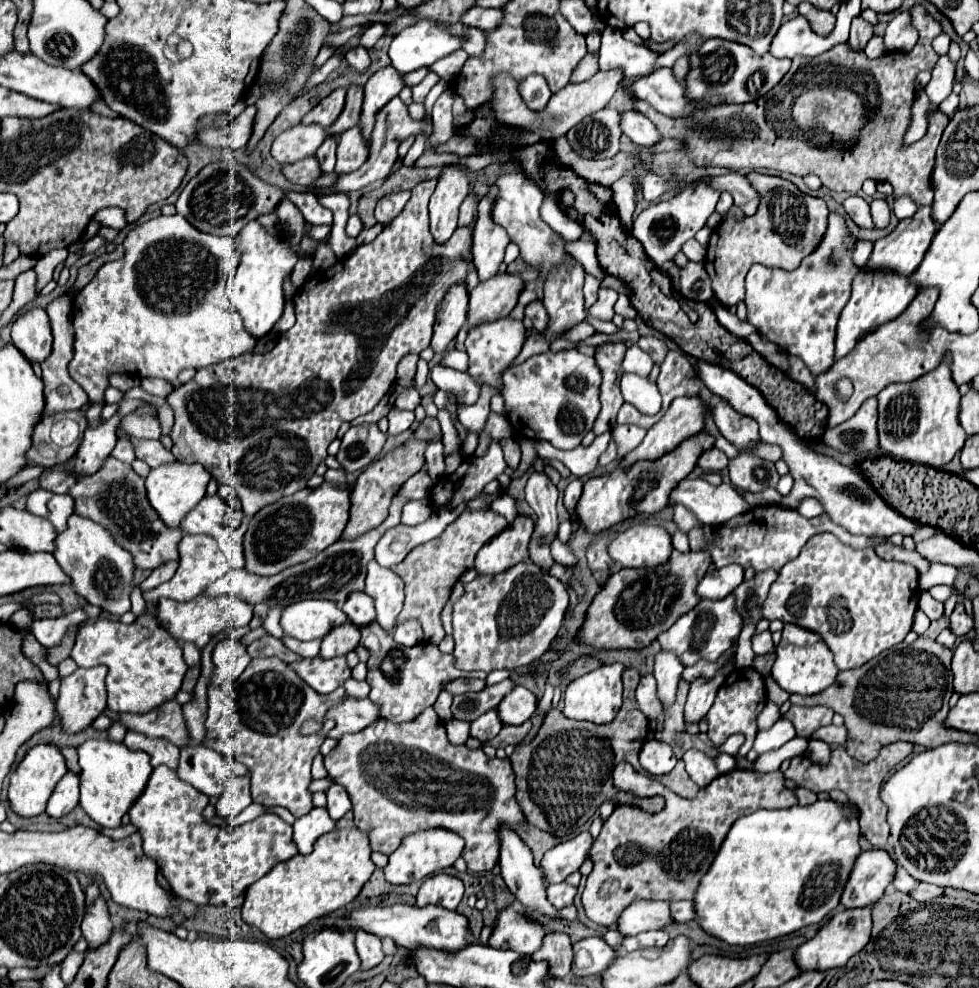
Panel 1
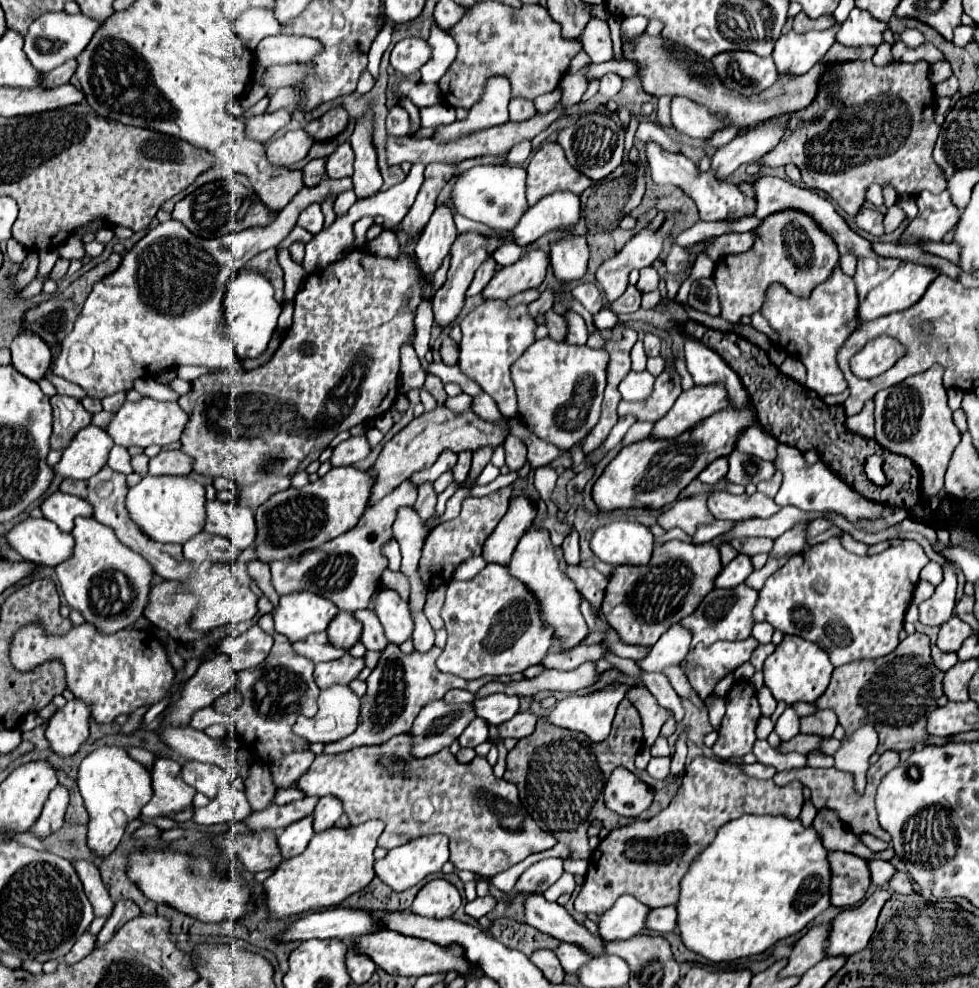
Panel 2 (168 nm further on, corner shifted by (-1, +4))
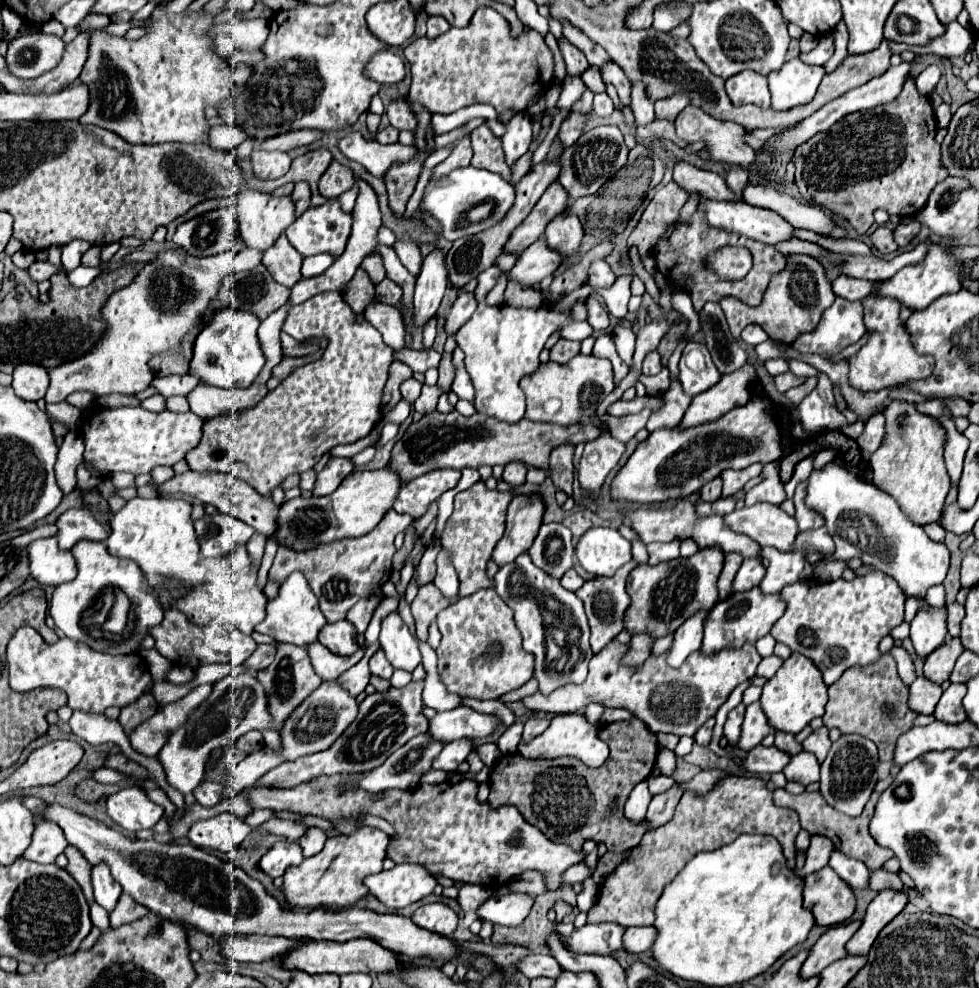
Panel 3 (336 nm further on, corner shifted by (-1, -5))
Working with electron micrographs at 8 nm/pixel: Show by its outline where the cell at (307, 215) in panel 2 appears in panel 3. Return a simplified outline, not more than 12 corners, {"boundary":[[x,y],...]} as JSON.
{"boundary":[[338,200],[308,208],[286,228],[302,256],[338,258],[352,216]]}

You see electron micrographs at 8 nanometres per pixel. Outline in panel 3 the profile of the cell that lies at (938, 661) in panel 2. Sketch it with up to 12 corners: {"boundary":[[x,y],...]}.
{"boundary":[[924,676],[910,684],[910,710],[932,714],[942,688]]}

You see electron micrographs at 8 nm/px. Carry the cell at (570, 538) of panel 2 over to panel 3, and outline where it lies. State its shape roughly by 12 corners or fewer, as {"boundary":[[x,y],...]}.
{"boundary":[[572,568],[562,576],[560,584],[576,592],[582,588],[584,580],[576,574],[576,570]]}

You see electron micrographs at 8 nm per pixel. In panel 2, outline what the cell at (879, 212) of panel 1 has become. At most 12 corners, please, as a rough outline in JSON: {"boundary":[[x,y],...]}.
{"boundary":[[896,205],[888,209],[884,215],[884,229],[886,233],[900,225],[904,211]]}

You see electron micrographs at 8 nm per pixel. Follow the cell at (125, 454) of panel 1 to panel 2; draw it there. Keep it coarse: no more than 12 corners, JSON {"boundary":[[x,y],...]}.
{"boundary":[[116,445],[110,451],[108,465],[118,473],[130,473],[130,453]]}

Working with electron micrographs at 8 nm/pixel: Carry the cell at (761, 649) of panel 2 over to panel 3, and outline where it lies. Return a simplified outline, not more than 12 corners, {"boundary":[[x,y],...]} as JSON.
{"boundary":[[778,656],[762,658],[756,676],[770,678],[782,666]]}

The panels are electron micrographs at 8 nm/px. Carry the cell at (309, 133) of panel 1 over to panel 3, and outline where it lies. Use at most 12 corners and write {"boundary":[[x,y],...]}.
{"boundary":[[254,150],[252,172],[260,180],[280,178],[292,158],[286,152]]}

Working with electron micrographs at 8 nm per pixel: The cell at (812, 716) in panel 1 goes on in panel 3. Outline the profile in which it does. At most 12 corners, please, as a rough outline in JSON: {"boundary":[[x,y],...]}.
{"boundary":[[828,728],[814,730],[802,742],[804,750],[824,762],[832,742]]}

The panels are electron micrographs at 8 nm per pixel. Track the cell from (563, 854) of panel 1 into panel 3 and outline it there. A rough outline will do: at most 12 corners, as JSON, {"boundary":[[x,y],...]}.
{"boundary":[[492,894],[478,906],[482,922],[516,926],[534,904],[530,894]]}

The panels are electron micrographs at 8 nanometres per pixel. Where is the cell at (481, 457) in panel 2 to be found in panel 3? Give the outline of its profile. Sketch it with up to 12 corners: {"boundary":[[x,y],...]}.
{"boundary":[[482,480],[456,494],[442,530],[462,598],[494,588],[486,562],[510,492]]}

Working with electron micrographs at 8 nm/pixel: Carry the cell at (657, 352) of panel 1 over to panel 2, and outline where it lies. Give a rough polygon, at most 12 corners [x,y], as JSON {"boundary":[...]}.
{"boundary":[[654,333],[644,335],[648,357],[660,355],[660,339]]}

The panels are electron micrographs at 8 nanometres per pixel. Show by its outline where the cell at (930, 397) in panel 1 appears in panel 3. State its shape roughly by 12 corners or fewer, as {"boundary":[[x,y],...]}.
{"boundary":[[892,402],[872,484],[914,524],[938,522],[950,476],[944,432]]}

